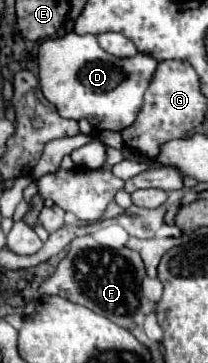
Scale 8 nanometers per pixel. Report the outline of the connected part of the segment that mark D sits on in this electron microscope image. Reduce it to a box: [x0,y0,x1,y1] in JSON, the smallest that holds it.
[38,32,158,132]

